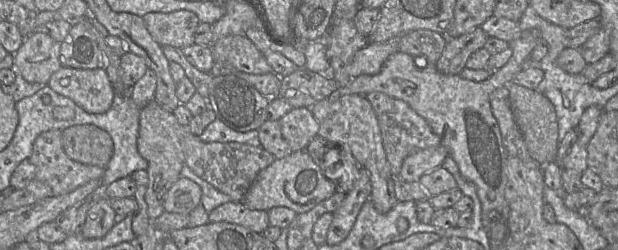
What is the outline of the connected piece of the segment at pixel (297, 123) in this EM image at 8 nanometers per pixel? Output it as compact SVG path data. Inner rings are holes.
M307 107L292 108L279 122L282 135L292 152L305 150L318 135L319 123Z

